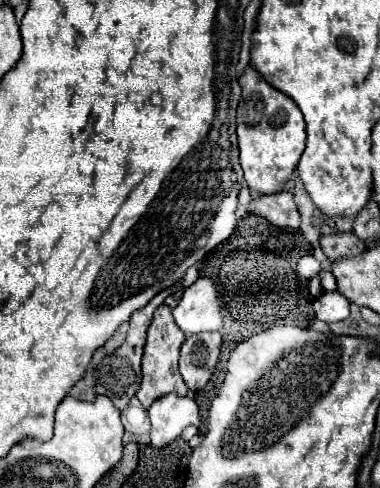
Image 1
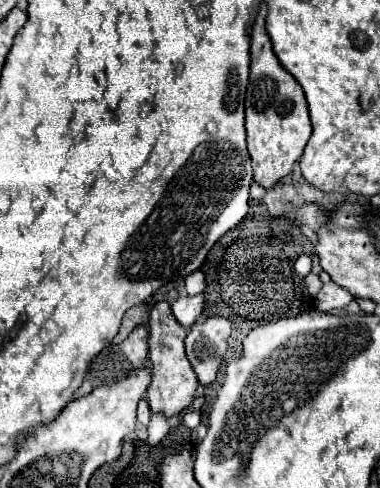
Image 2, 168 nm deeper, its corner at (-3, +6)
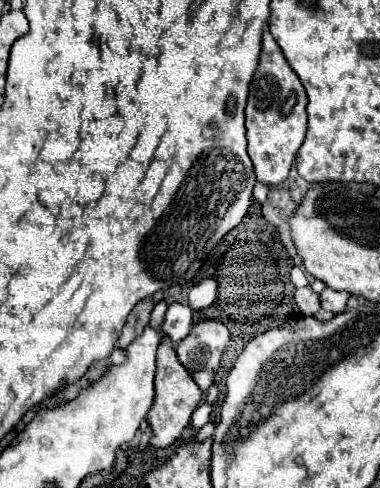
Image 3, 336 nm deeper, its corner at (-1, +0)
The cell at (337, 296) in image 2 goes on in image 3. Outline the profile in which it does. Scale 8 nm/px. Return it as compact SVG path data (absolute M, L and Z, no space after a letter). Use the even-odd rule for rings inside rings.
M325 287L323 293L321 293L319 297L321 297L321 307L323 307L325 311L341 313L341 311L345 311L345 307L347 307L347 299L349 299L351 295L345 293L345 291L335 291L335 289Z

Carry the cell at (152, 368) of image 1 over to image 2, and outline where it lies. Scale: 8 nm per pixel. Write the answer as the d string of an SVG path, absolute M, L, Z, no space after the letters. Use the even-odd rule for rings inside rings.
M159 301L151 309L149 335L151 335L149 337L149 353L151 353L149 357L151 357L151 365L153 365L153 379L147 389L147 403L153 413L163 413L163 415L171 417L171 415L187 409L187 405L191 405L191 401L195 399L199 381L195 377L195 371L191 369L191 363L185 357L183 339L185 339L187 331L173 317L167 301Z

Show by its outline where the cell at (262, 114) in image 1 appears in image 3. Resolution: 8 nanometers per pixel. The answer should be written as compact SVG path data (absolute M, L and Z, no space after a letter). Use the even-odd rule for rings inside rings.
M263 31L263 49L245 107L247 152L253 161L255 177L259 183L281 185L289 177L289 169L295 163L297 151L303 145L307 133L305 107L307 95L299 77L283 59L283 53L273 35L269 31Z

